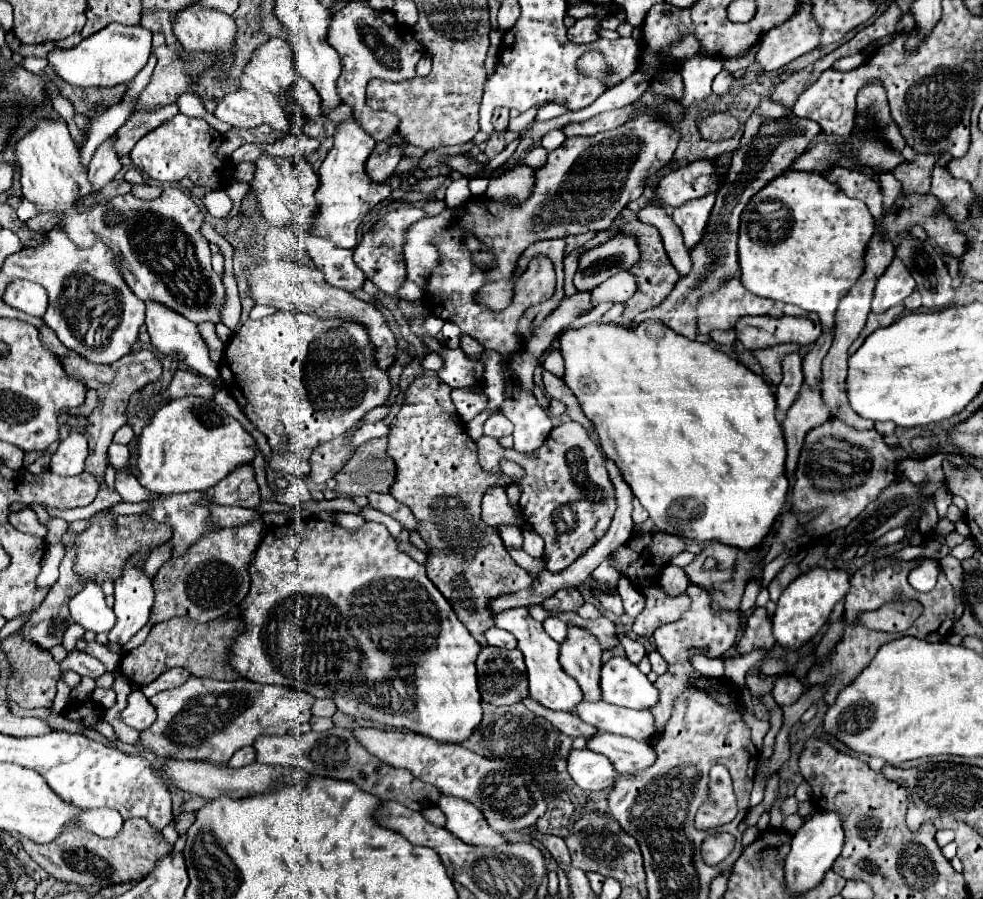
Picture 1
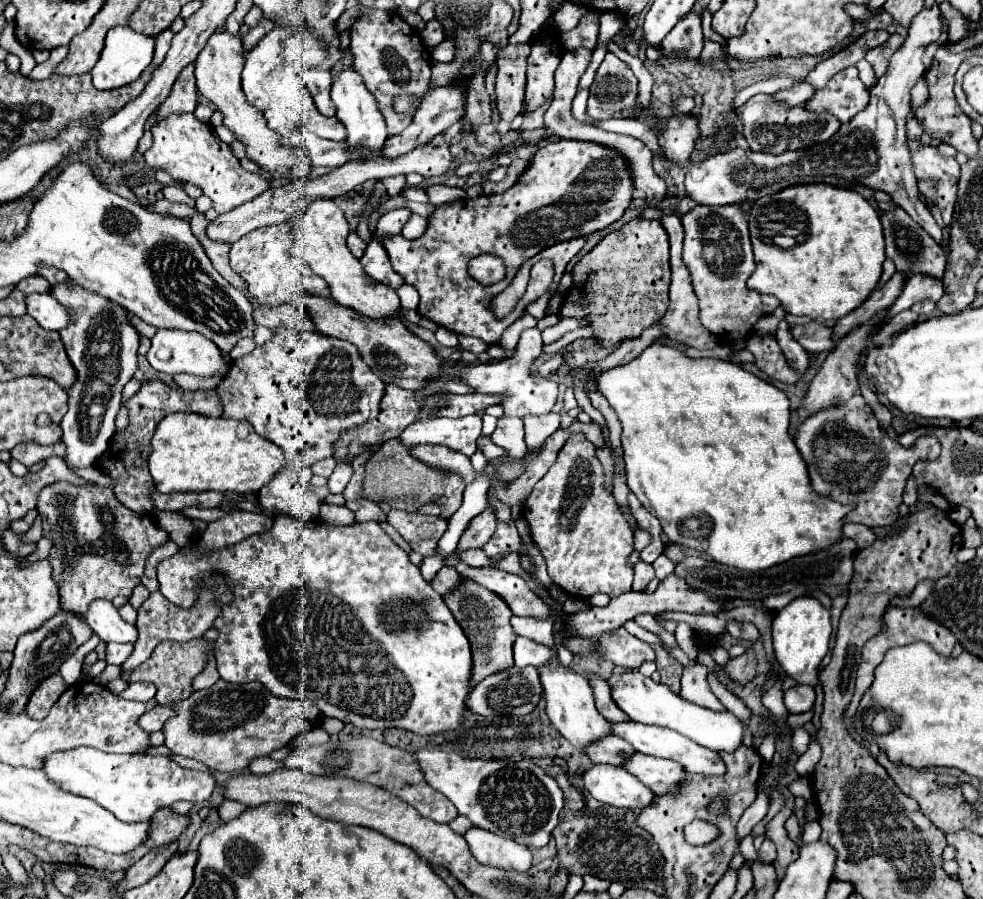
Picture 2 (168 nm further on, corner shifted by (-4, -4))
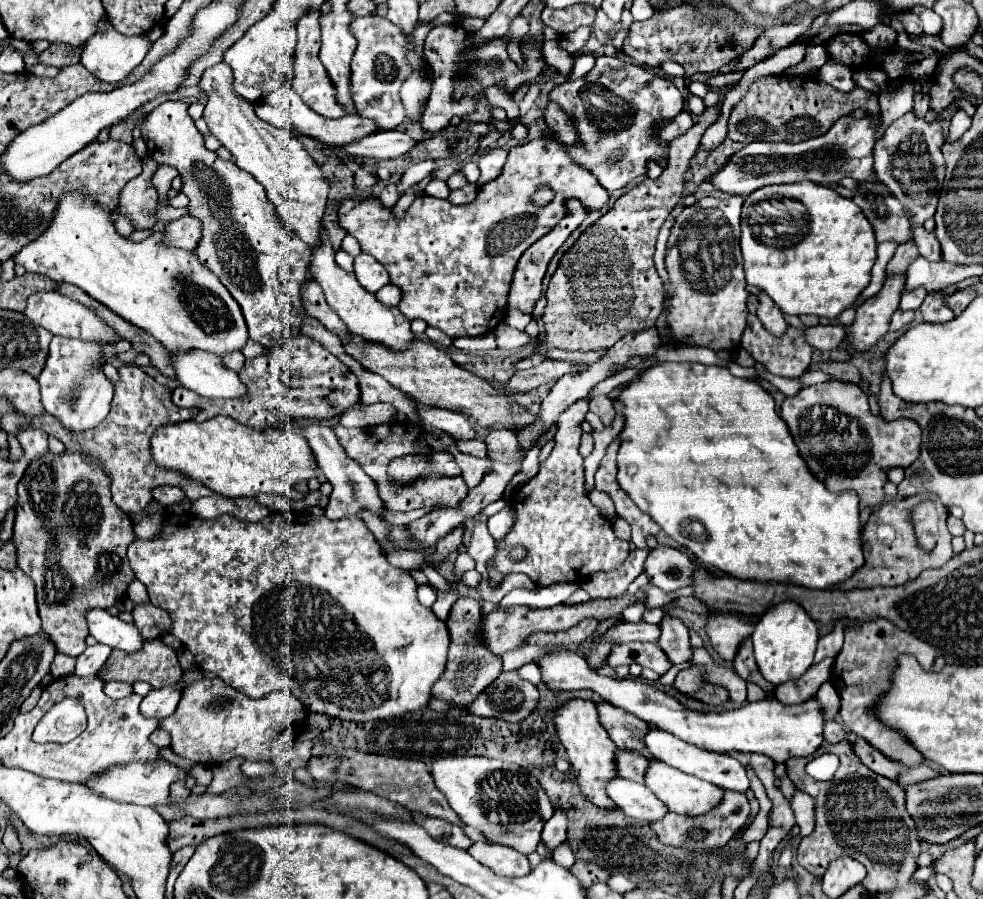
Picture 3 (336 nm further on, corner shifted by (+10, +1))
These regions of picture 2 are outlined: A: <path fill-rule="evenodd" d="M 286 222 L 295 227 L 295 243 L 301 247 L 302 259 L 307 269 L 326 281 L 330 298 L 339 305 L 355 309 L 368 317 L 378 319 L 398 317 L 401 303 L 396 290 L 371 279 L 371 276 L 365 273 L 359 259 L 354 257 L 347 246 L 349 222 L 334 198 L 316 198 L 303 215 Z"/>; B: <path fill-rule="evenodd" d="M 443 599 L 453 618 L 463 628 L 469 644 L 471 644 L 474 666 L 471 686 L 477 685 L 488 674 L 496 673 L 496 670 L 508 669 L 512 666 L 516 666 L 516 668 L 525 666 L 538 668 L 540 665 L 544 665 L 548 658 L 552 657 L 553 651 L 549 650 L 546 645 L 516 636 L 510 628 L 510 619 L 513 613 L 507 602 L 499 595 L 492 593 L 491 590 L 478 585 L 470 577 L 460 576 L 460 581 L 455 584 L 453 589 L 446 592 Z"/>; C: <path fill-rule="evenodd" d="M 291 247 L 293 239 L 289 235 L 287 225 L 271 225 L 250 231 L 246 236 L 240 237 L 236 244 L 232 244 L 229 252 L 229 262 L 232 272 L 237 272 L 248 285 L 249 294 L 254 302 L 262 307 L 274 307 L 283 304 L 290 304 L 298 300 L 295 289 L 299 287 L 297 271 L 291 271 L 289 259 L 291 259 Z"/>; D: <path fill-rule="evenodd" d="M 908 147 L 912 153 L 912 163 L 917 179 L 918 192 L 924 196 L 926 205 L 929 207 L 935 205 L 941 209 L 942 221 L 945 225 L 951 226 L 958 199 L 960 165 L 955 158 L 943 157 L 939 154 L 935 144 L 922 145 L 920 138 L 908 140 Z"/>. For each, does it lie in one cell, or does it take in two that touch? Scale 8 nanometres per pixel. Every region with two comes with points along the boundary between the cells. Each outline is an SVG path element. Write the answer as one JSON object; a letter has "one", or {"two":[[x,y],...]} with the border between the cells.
{"A":"one","B":{"two":[[516,636],[511,646],[514,665]]},"C":"one","D":"one"}

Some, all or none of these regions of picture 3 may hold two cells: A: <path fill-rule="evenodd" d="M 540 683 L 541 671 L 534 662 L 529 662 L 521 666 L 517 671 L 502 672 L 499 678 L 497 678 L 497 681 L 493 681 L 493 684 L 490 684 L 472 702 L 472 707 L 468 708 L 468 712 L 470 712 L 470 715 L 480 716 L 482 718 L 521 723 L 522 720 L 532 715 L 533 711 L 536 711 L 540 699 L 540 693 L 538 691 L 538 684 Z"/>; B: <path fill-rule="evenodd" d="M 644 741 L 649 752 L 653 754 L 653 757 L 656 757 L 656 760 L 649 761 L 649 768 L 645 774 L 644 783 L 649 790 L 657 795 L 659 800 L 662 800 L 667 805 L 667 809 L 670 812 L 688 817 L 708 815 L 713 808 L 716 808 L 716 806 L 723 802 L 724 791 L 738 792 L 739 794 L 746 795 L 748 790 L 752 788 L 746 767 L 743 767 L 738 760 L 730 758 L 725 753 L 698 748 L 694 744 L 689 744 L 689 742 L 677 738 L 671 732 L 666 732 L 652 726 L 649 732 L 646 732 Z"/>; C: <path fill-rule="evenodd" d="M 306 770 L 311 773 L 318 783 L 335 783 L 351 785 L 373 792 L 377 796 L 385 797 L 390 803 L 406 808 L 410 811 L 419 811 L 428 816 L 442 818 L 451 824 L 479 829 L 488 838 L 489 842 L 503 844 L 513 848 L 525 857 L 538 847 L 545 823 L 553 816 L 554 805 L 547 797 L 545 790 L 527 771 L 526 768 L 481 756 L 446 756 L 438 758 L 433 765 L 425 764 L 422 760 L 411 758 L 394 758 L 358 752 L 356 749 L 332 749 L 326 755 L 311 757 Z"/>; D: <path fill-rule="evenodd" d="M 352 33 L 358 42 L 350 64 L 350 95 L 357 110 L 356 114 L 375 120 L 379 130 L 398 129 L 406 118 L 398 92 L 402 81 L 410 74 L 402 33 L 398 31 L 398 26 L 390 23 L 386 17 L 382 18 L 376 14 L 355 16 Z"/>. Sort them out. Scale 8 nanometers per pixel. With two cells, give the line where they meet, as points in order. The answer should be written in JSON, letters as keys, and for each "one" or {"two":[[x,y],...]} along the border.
{"A":{"two":[[517,671],[516,673],[521,678],[530,681],[537,687]]},"B":{"two":[[656,759],[693,776],[705,779],[724,790]]},"C":{"two":[[430,765],[429,770],[434,783],[448,801],[448,805],[466,826]]},"D":"one"}

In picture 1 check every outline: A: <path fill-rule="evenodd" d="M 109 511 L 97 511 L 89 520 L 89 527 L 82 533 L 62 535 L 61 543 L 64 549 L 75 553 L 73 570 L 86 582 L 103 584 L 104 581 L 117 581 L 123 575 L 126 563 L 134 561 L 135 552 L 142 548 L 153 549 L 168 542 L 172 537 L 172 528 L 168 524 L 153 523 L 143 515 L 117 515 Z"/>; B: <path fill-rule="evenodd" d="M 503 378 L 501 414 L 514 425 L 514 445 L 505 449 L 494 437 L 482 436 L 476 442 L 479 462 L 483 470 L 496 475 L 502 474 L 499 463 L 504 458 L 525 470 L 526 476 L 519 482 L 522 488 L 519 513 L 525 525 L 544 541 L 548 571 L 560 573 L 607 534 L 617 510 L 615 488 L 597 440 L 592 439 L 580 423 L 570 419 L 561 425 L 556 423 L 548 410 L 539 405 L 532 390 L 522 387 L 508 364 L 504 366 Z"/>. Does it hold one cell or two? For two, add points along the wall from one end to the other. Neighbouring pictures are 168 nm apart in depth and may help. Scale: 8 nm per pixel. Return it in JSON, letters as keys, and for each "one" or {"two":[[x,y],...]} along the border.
{"A":"one","B":{"two":[[555,422],[546,438],[532,454],[524,454],[512,448]]}}

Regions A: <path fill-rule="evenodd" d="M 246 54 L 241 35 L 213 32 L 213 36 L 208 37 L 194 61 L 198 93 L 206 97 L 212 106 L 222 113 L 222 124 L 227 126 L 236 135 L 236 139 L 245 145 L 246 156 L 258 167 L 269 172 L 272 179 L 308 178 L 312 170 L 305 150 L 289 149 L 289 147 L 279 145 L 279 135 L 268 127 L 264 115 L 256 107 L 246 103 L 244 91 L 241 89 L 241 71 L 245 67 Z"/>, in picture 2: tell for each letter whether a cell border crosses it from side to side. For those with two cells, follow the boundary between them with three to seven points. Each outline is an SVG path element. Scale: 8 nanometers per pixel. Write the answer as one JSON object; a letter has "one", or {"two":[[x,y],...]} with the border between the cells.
{"A":"one"}

